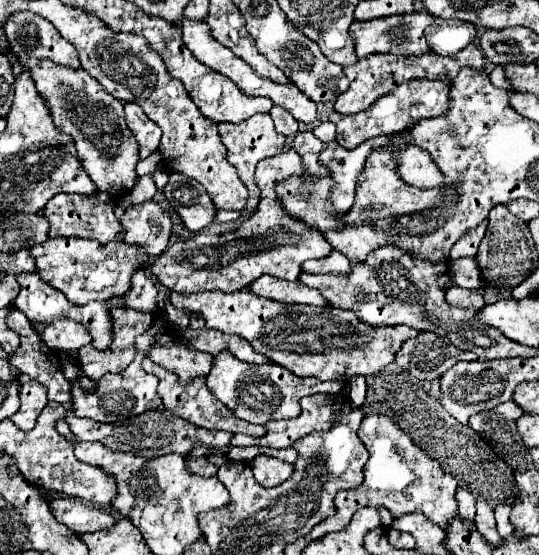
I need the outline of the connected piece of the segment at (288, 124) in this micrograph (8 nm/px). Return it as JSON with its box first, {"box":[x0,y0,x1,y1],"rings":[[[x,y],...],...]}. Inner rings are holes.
{"box":[269,106,299,136],"rings":[[[273,106],[269,114],[271,114],[271,118],[273,118],[273,122],[275,122],[275,130],[277,130],[279,134],[283,134],[283,136],[295,136],[295,134],[299,132],[297,120],[291,118],[291,114],[287,114],[283,108]]]}

